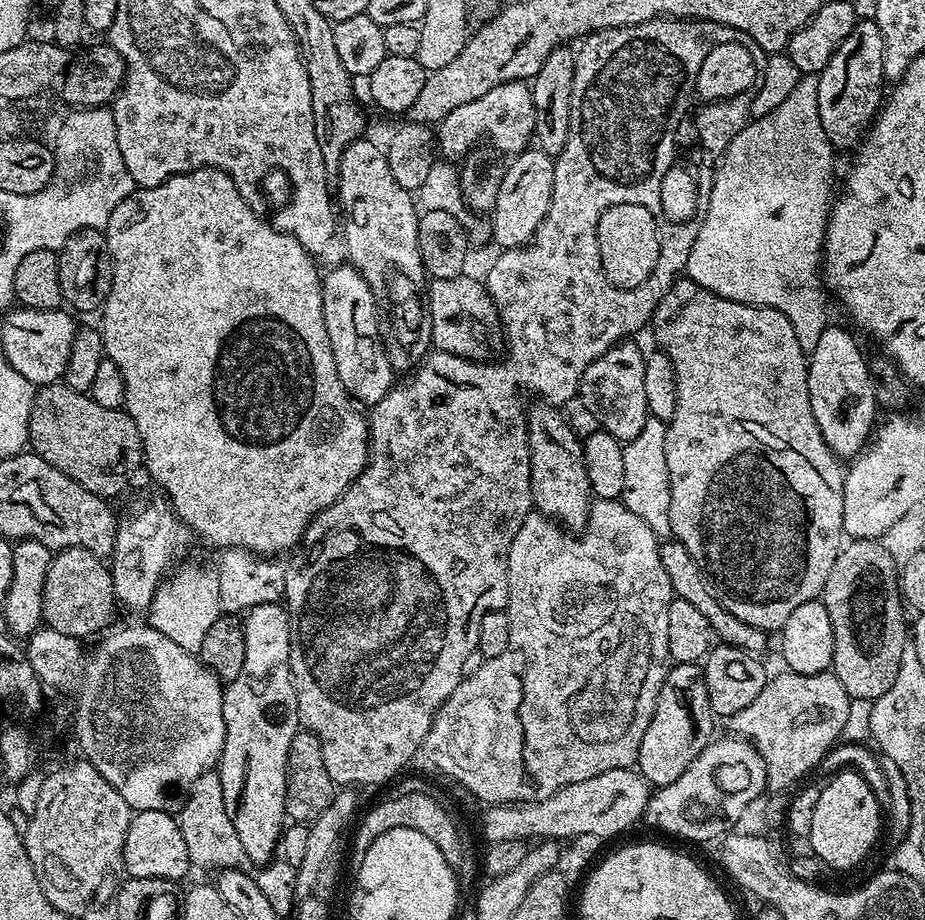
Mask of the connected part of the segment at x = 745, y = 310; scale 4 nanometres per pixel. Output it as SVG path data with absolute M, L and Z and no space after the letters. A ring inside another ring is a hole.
M687 278L677 280L662 298L662 302L658 302L650 321L650 332L656 335L656 340L660 343L657 344L659 351L665 352L670 358L674 366L674 378L678 382L678 406L674 410L674 418L667 421L666 434L671 535L680 540L682 546L686 546L686 550L708 577L716 599L726 610L730 610L730 614L734 614L734 618L761 628L766 633L779 633L786 618L790 618L790 613L797 606L815 600L823 593L826 578L830 578L830 570L846 536L842 518L845 469L826 444L826 438L822 438L822 430L818 430L818 422L814 422L814 410L810 410L809 357L802 346L798 346L798 334L794 334L794 326L790 326L790 318L786 318L786 314L773 308L755 308L752 304L715 296L710 290Z

